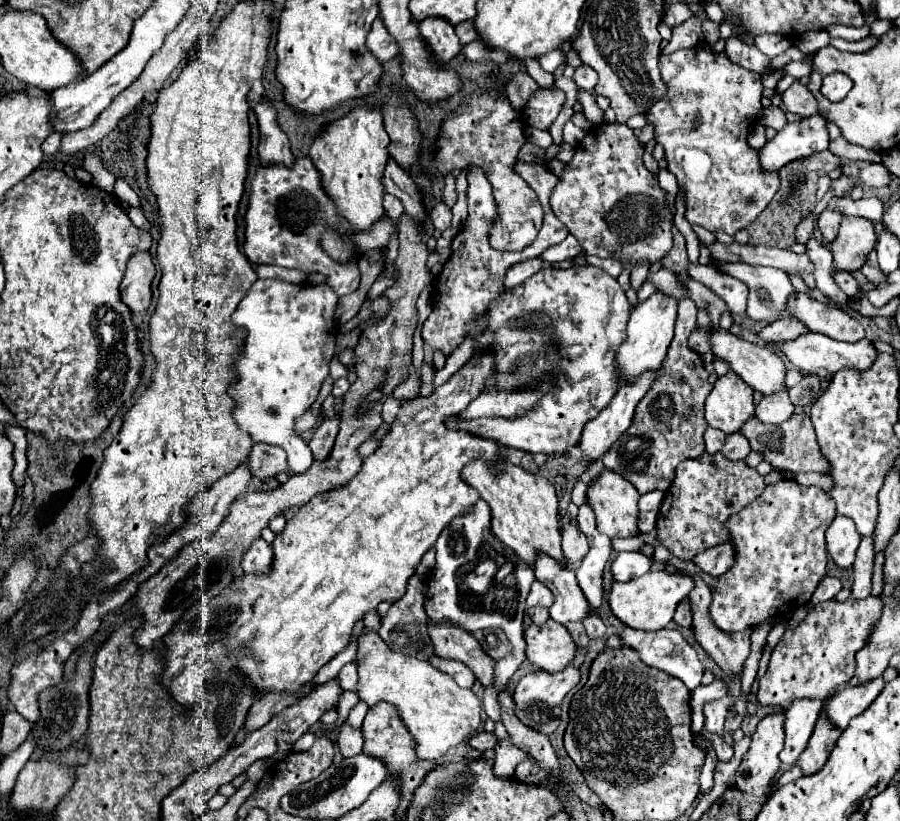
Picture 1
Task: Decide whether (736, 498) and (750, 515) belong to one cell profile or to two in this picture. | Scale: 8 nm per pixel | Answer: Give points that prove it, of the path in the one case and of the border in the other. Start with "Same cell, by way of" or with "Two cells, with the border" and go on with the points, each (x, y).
Two cells, with the border (728, 541), (729, 533), (724, 527), (726, 519), (733, 516), (733, 514), (738, 514), (745, 506), (754, 502), (763, 493), (766, 485)

